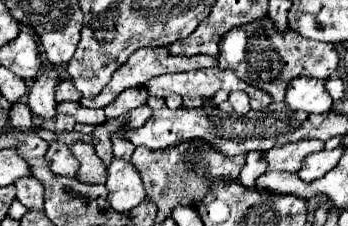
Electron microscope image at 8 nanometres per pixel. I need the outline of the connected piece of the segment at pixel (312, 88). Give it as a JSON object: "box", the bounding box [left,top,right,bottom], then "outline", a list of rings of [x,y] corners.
{"box":[286,76,332,114],"outline":[[[302,76],[298,80],[292,80],[286,92],[286,104],[292,110],[318,114],[318,112],[330,112],[332,98],[324,86],[324,80]]]}

